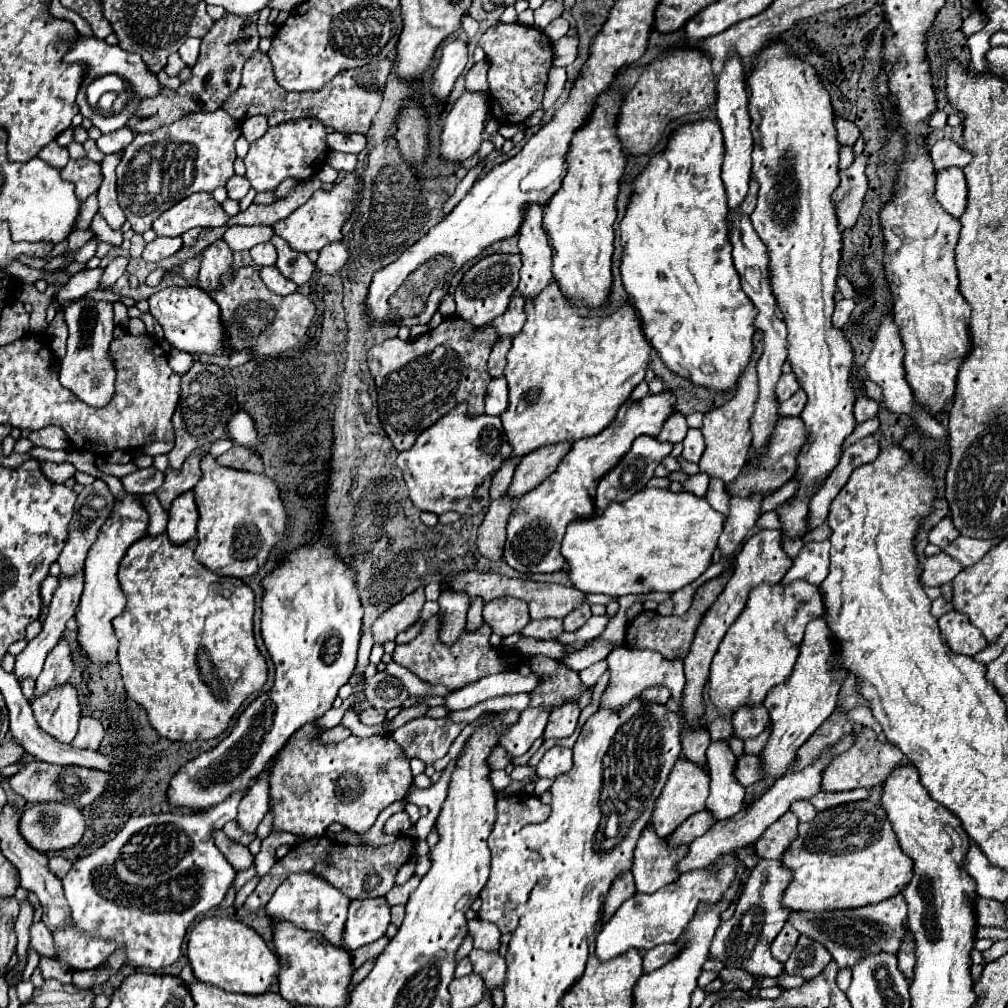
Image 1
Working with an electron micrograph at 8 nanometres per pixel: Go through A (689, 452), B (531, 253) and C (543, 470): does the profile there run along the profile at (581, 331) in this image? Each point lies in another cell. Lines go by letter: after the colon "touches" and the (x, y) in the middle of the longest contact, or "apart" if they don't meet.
A: apart
B: touches (539, 293)
C: touches (546, 445)

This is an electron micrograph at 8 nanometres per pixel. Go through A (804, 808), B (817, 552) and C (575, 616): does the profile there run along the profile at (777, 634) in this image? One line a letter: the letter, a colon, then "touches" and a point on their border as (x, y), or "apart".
A: apart
B: touches (800, 579)
C: apart

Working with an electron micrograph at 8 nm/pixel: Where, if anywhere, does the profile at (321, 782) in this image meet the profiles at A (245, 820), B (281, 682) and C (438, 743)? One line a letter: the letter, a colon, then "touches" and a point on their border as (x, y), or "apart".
A: touches (268, 793)
B: touches (288, 739)
C: touches (400, 747)

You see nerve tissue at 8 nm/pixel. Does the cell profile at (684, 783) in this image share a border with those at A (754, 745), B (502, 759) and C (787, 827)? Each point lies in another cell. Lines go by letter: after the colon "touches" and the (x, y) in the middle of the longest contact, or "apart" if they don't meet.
A: apart
B: apart
C: apart

